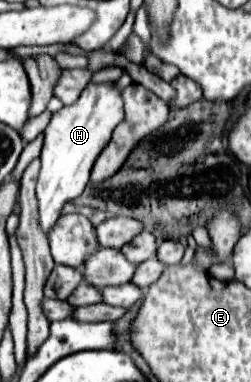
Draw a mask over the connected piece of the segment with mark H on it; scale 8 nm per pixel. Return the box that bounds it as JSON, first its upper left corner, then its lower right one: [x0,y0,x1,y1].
[36,82,124,234]

